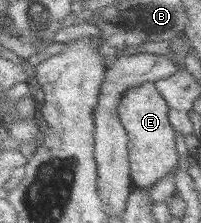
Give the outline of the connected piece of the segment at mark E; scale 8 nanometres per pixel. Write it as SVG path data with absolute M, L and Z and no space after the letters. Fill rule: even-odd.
M146 82L125 93L118 111L130 135L130 159L135 187L143 187L149 191L162 178L175 173L181 160L177 150L177 130L173 127L171 118L171 106L156 82Z

